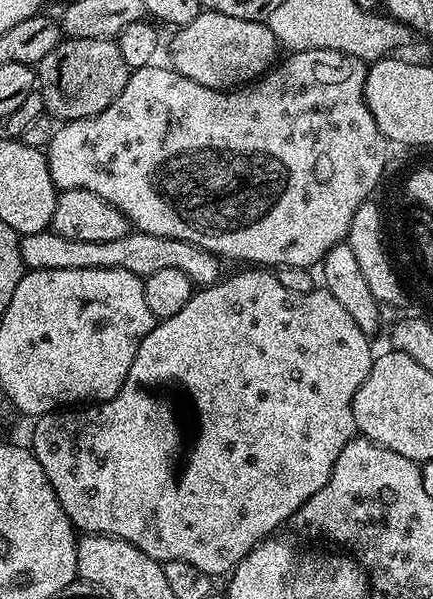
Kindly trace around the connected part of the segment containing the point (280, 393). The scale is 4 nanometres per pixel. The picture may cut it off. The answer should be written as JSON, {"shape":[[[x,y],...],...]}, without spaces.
{"shape":[[[239,269],[239,270],[243,270],[243,271],[239,271],[239,272],[237,272],[237,273],[236,273],[236,275],[231,275],[231,276],[229,276],[229,277],[228,277],[228,279],[227,279],[227,276],[226,276],[226,277],[223,277],[223,278],[220,278],[220,280],[219,280],[219,282],[218,282],[218,283],[213,283],[213,284],[211,284],[211,286],[210,286],[210,287],[205,287],[205,288],[202,288],[202,289],[199,289],[199,290],[196,290],[196,291],[195,291],[195,292],[194,292],[194,294],[192,294],[192,296],[191,296],[191,300],[190,300],[190,301],[189,301],[189,305],[185,305],[185,309],[181,309],[181,310],[179,310],[179,312],[177,312],[177,314],[175,314],[175,316],[173,316],[173,317],[169,317],[169,318],[168,318],[168,319],[161,319],[161,320],[158,320],[158,322],[156,322],[156,325],[155,325],[155,327],[154,327],[154,329],[152,329],[152,330],[151,330],[151,331],[150,331],[150,332],[149,332],[149,333],[148,333],[148,334],[147,334],[147,335],[146,335],[146,336],[145,336],[145,337],[144,337],[144,338],[143,338],[143,340],[142,340],[142,341],[141,341],[141,345],[140,345],[140,346],[139,346],[139,348],[138,348],[138,349],[137,349],[137,357],[133,357],[133,365],[132,365],[132,366],[131,366],[131,368],[130,368],[130,369],[129,369],[129,377],[125,377],[125,385],[121,385],[121,389],[120,389],[120,390],[119,390],[119,392],[118,392],[118,393],[117,393],[117,397],[113,397],[113,398],[112,398],[112,399],[110,399],[110,400],[109,400],[109,401],[105,401],[105,402],[104,402],[104,403],[96,403],[96,404],[94,404],[94,405],[83,405],[83,406],[80,406],[80,407],[79,407],[79,408],[78,408],[78,409],[60,409],[60,410],[58,410],[58,411],[50,411],[50,413],[48,413],[48,414],[47,414],[47,415],[40,415],[40,416],[38,416],[38,418],[36,418],[36,419],[35,419],[35,420],[34,420],[34,423],[35,423],[35,428],[33,428],[33,429],[32,429],[32,431],[31,431],[31,443],[30,443],[30,442],[29,442],[29,447],[30,447],[30,450],[32,450],[32,451],[34,451],[34,452],[35,452],[35,456],[36,456],[36,457],[37,457],[37,461],[38,461],[38,462],[39,462],[39,464],[40,464],[40,465],[41,465],[41,469],[42,469],[42,470],[43,470],[43,472],[44,472],[44,473],[45,473],[45,477],[49,477],[49,485],[53,485],[53,493],[57,493],[57,501],[61,501],[61,509],[65,509],[65,513],[66,513],[66,514],[67,514],[67,515],[68,515],[68,517],[70,517],[70,518],[71,518],[71,526],[72,526],[72,527],[74,527],[74,528],[76,528],[76,529],[78,529],[78,530],[79,530],[79,531],[80,531],[80,532],[83,532],[83,533],[86,533],[86,534],[89,534],[89,535],[111,535],[111,536],[112,536],[112,537],[113,537],[113,538],[121,538],[121,539],[124,539],[124,540],[125,540],[125,541],[127,541],[127,542],[128,542],[128,543],[130,543],[130,544],[131,544],[131,545],[133,545],[133,546],[136,546],[136,547],[137,547],[137,549],[139,549],[139,550],[140,550],[140,551],[141,551],[141,552],[142,552],[142,553],[145,553],[145,554],[147,554],[147,555],[148,555],[148,556],[149,556],[149,557],[151,557],[151,558],[153,558],[153,559],[155,559],[155,560],[156,560],[156,562],[158,562],[158,563],[160,563],[160,564],[163,564],[163,563],[164,563],[164,562],[165,562],[165,561],[189,561],[189,565],[194,565],[194,566],[195,566],[195,567],[196,567],[196,568],[197,568],[197,569],[201,569],[201,573],[205,573],[205,574],[206,574],[206,575],[210,575],[210,576],[212,576],[212,577],[218,577],[218,575],[223,575],[223,574],[224,574],[224,575],[223,575],[223,576],[226,576],[226,575],[227,575],[227,574],[228,574],[228,573],[230,573],[230,572],[232,572],[232,571],[234,571],[234,570],[235,570],[235,567],[236,567],[236,566],[237,566],[237,565],[238,565],[238,563],[240,563],[240,561],[241,561],[241,560],[243,560],[243,559],[244,559],[244,557],[246,557],[246,556],[247,556],[247,555],[248,555],[248,554],[249,554],[249,552],[251,552],[251,551],[252,551],[252,549],[254,549],[254,547],[257,547],[257,546],[259,546],[259,544],[260,544],[260,543],[262,543],[262,542],[263,542],[263,540],[264,540],[264,539],[266,539],[266,538],[268,538],[268,537],[271,537],[271,536],[274,536],[274,535],[275,535],[275,534],[276,534],[276,532],[278,532],[278,531],[275,531],[275,530],[277,530],[277,529],[278,529],[278,527],[279,527],[279,526],[281,526],[281,525],[282,525],[282,523],[283,523],[283,522],[285,522],[285,521],[286,521],[286,519],[287,519],[287,522],[288,522],[288,520],[290,520],[290,519],[291,519],[291,518],[292,518],[292,517],[293,517],[293,516],[294,516],[294,515],[295,515],[295,513],[296,513],[296,511],[297,511],[297,509],[299,509],[299,508],[300,508],[300,507],[301,507],[301,505],[305,505],[305,501],[309,501],[309,497],[313,497],[313,493],[317,493],[317,489],[321,489],[321,485],[325,485],[325,481],[329,481],[329,473],[333,473],[333,465],[334,465],[334,464],[335,464],[335,462],[336,462],[336,461],[337,461],[337,457],[341,457],[341,449],[345,449],[345,445],[346,445],[346,444],[347,444],[347,443],[348,443],[348,441],[349,441],[349,440],[351,440],[351,439],[353,439],[353,438],[356,438],[356,435],[357,435],[357,432],[356,432],[356,430],[355,430],[355,422],[354,422],[354,421],[353,421],[353,397],[354,397],[354,396],[355,396],[355,394],[356,394],[356,393],[357,393],[357,389],[358,389],[358,388],[359,388],[359,387],[360,387],[360,386],[361,386],[361,385],[362,385],[362,384],[363,384],[363,382],[364,382],[364,381],[365,381],[365,377],[369,377],[369,369],[370,369],[370,368],[371,368],[371,360],[372,360],[372,358],[373,358],[373,350],[372,350],[372,351],[371,351],[371,342],[372,342],[372,340],[371,340],[371,339],[370,339],[370,338],[369,338],[369,336],[367,336],[367,335],[366,335],[366,333],[364,333],[364,332],[363,332],[363,331],[362,331],[362,330],[361,330],[361,329],[357,329],[357,321],[353,321],[353,317],[349,317],[349,313],[348,313],[348,311],[346,311],[346,310],[345,310],[345,309],[344,309],[344,308],[343,308],[343,306],[341,306],[341,305],[340,305],[340,304],[339,304],[339,303],[338,303],[338,302],[337,302],[337,297],[333,297],[333,296],[332,296],[332,295],[331,295],[331,294],[329,294],[329,293],[328,293],[328,292],[327,292],[327,290],[325,290],[325,289],[318,289],[318,290],[319,290],[319,291],[294,291],[294,289],[293,289],[293,288],[291,288],[291,287],[286,287],[286,285],[285,285],[285,284],[283,284],[283,283],[282,283],[282,281],[281,281],[281,280],[279,280],[279,279],[278,279],[278,277],[277,277],[277,276],[275,276],[275,275],[278,275],[278,274],[275,274],[275,273],[272,273],[272,272],[271,272],[271,271],[270,271],[270,270],[267,270],[267,269]]]}

